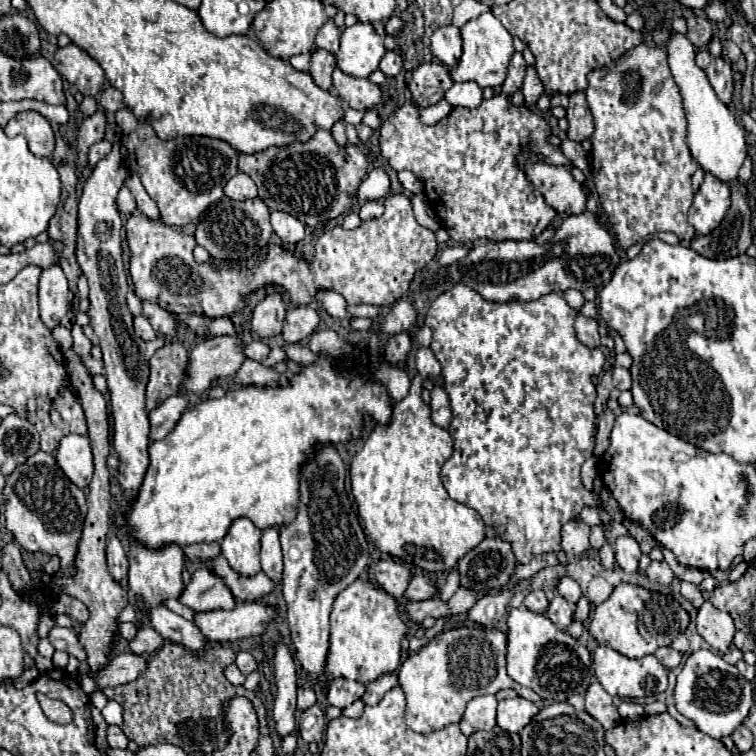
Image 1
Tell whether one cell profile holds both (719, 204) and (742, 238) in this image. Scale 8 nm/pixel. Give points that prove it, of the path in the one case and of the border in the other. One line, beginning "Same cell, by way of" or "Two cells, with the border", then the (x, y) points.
Two cells, with the border (697, 235), (710, 234), (724, 221), (732, 205), (730, 183)

